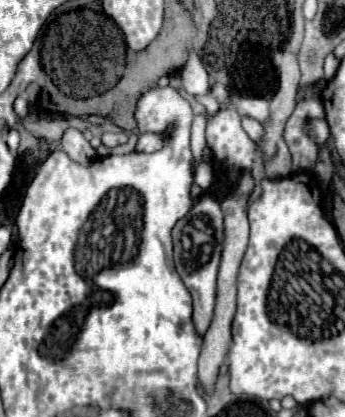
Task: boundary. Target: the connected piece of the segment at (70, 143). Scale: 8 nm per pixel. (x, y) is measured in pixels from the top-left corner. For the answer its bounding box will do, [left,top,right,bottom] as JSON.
[61,129,97,165]

